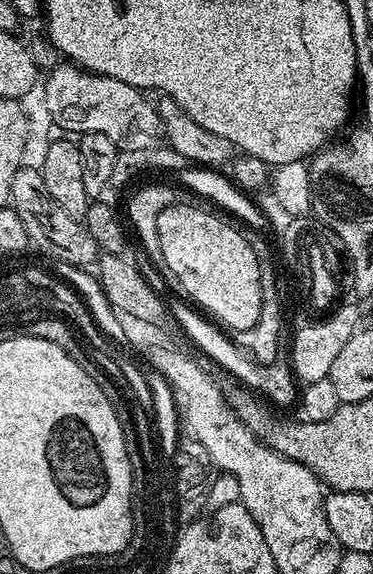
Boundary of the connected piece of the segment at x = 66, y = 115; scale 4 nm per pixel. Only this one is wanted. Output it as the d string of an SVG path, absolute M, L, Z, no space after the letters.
M68 61L62 64L43 79L45 107L50 117L65 130L62 132L77 131L81 135L103 133L103 137L110 139L122 152L142 151L162 142L161 115L154 100L149 100L142 88L115 81L115 77L97 75Z

